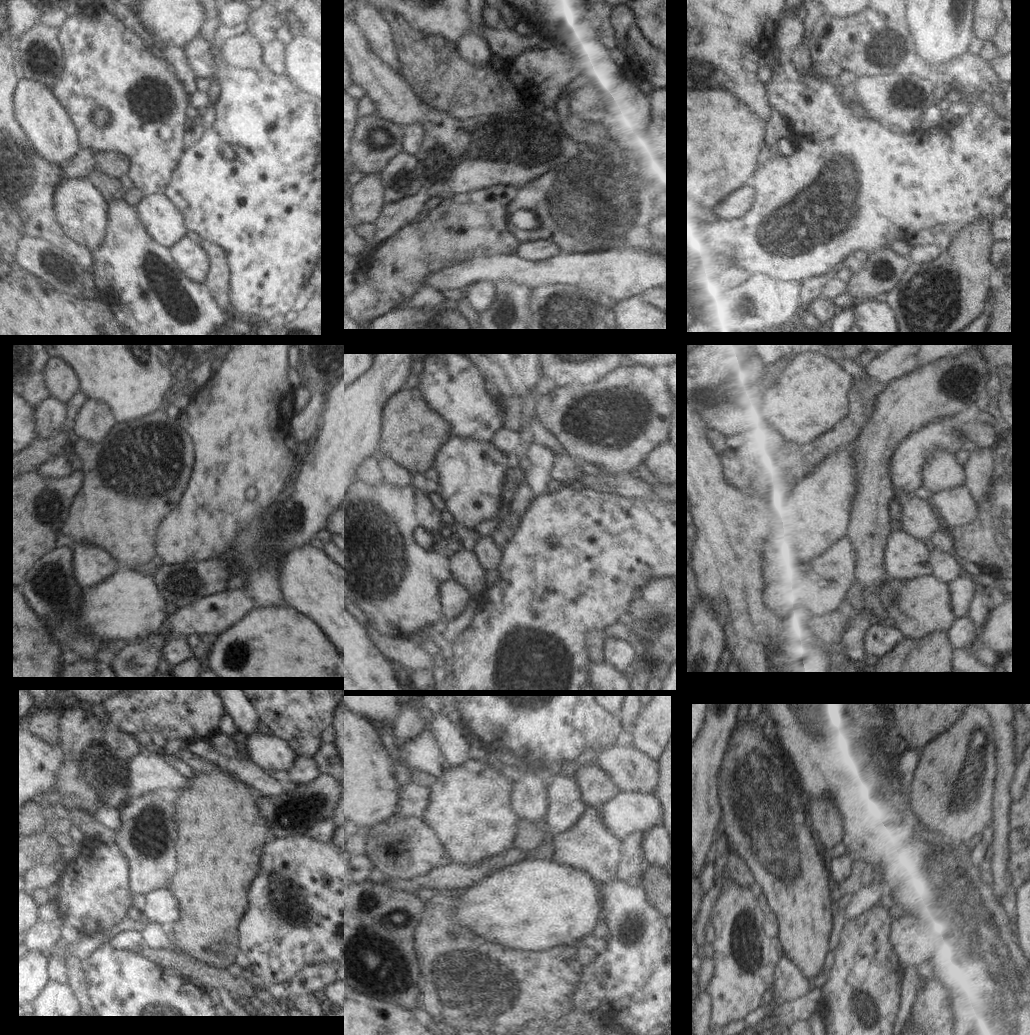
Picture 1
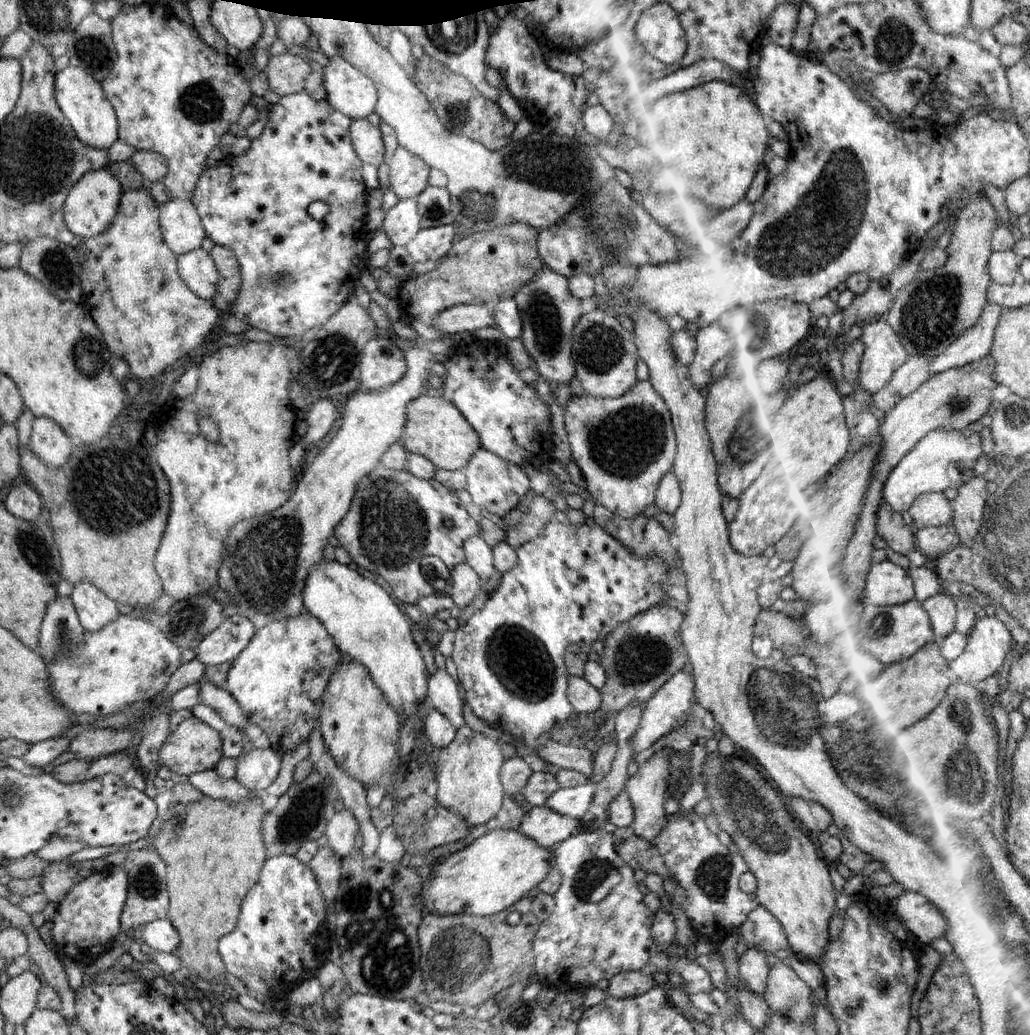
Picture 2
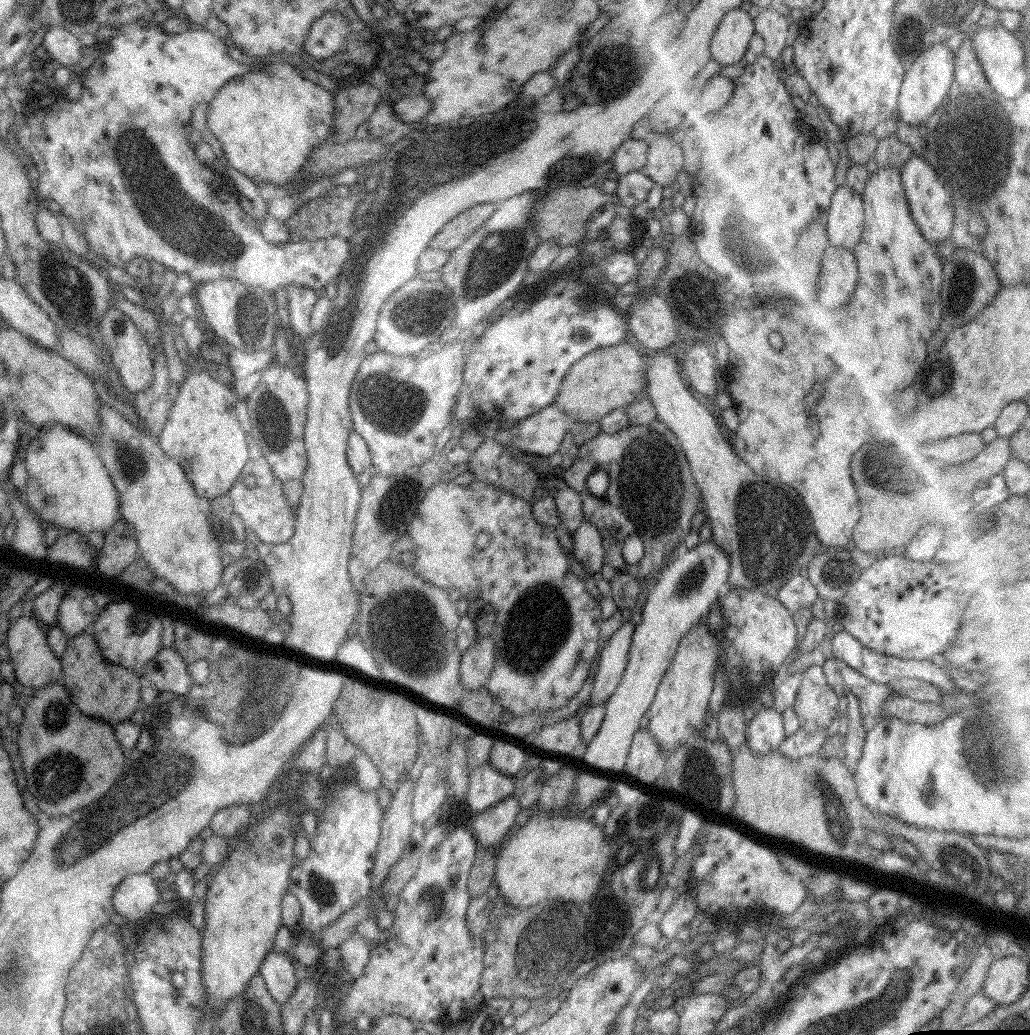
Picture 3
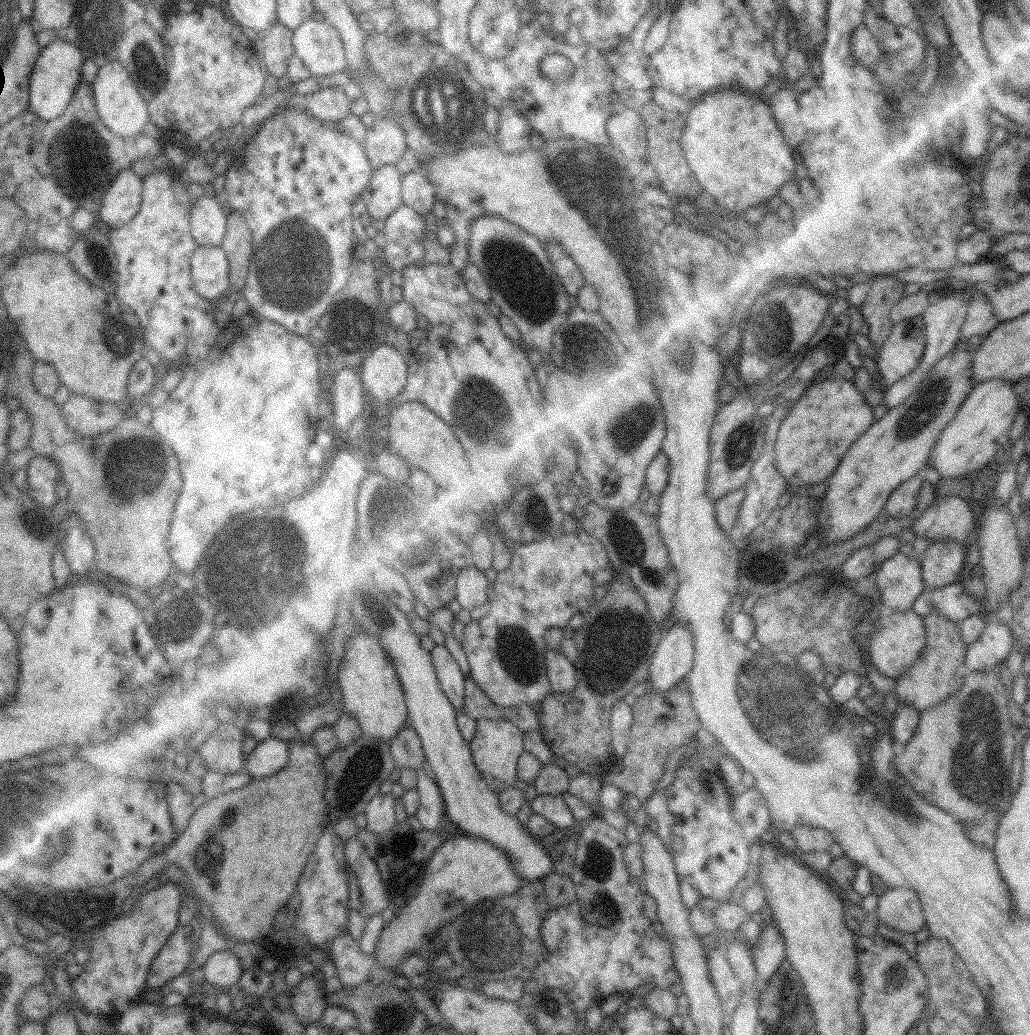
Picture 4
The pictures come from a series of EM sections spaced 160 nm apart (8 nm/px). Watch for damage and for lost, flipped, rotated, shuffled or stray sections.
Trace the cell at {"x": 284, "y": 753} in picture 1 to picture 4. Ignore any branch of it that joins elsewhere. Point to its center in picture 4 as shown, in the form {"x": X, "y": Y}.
{"x": 269, "y": 758}

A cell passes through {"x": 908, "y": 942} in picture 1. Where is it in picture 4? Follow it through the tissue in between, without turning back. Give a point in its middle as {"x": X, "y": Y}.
{"x": 900, "y": 910}

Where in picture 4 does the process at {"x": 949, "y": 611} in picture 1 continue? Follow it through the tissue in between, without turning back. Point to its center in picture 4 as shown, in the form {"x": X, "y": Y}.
{"x": 898, "y": 641}

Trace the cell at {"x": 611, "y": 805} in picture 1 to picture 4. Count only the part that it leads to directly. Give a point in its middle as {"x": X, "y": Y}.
{"x": 554, "y": 809}

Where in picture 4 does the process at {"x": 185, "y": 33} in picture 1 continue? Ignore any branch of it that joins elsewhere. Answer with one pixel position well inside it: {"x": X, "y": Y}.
{"x": 254, "y": 4}

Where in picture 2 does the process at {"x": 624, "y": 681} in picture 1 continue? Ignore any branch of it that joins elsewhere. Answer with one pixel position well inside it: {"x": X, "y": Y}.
{"x": 586, "y": 699}

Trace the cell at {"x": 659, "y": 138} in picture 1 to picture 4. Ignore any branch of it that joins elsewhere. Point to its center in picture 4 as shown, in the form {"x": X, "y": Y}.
{"x": 738, "y": 152}

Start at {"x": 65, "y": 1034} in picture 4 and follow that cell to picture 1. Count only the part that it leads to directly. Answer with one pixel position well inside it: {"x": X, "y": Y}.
{"x": 31, "y": 976}

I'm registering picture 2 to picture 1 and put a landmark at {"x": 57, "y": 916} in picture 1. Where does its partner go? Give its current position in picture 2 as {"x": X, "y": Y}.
{"x": 46, "y": 942}

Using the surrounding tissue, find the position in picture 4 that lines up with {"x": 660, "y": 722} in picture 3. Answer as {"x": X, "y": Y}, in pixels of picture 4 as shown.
{"x": 395, "y": 727}

